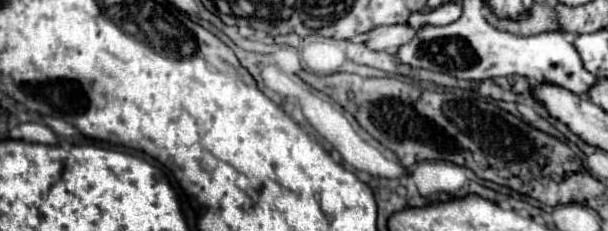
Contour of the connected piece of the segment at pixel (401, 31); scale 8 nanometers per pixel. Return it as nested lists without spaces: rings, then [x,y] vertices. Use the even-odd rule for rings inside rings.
[[[395,24],[395,26],[381,26],[369,32],[369,40],[365,42],[373,50],[395,50],[401,44],[407,44],[417,36],[419,28],[411,28],[409,24]]]

